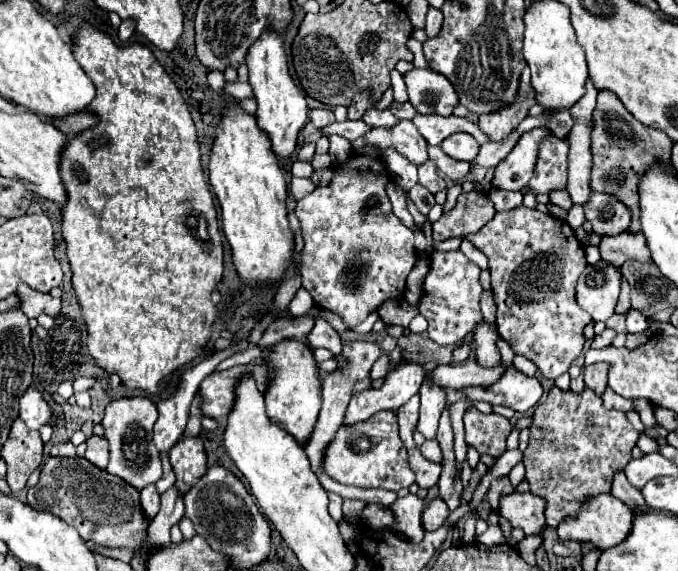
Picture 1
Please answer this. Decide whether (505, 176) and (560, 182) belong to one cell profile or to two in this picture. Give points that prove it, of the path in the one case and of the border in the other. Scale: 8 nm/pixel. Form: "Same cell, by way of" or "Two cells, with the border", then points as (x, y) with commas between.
Two cells, with the border (521, 191), (533, 177), (533, 172), (536, 168), (537, 163), (537, 156), (540, 152), (541, 142), (547, 136), (552, 136), (553, 134)

